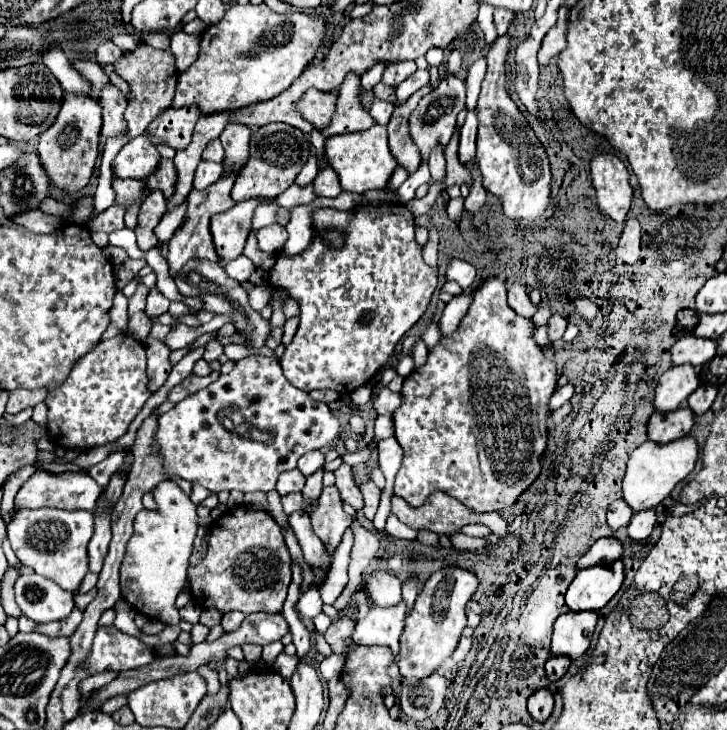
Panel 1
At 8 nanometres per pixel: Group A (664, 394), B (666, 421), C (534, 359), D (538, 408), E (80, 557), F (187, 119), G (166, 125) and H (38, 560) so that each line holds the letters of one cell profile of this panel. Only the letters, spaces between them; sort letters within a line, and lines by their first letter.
A
B
C D
E H
F G

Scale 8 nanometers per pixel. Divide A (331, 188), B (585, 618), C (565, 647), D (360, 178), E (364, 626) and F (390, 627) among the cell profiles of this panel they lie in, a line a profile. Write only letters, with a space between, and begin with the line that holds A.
A
B C
D
E F

